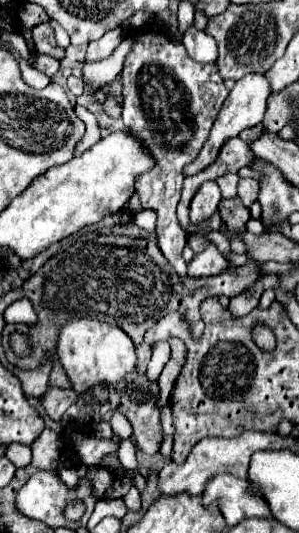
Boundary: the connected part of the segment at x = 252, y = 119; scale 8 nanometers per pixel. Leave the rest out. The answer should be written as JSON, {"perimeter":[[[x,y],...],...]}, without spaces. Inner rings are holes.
{"perimeter":[[[249,73],[249,75],[241,77],[241,79],[235,83],[235,87],[233,87],[233,91],[229,93],[229,97],[225,99],[223,109],[221,109],[221,113],[217,115],[217,121],[213,123],[213,131],[209,133],[209,139],[205,141],[201,153],[197,155],[197,159],[195,159],[191,165],[185,167],[185,175],[195,175],[195,173],[199,173],[201,169],[205,169],[207,165],[211,165],[211,163],[215,161],[215,157],[217,157],[217,153],[219,153],[223,141],[227,141],[227,139],[231,139],[231,137],[237,137],[243,129],[249,129],[249,127],[259,125],[259,123],[263,121],[263,117],[265,117],[267,99],[269,99],[271,93],[273,93],[273,91],[271,91],[269,79],[267,79],[265,75],[261,75],[261,73]]]}

